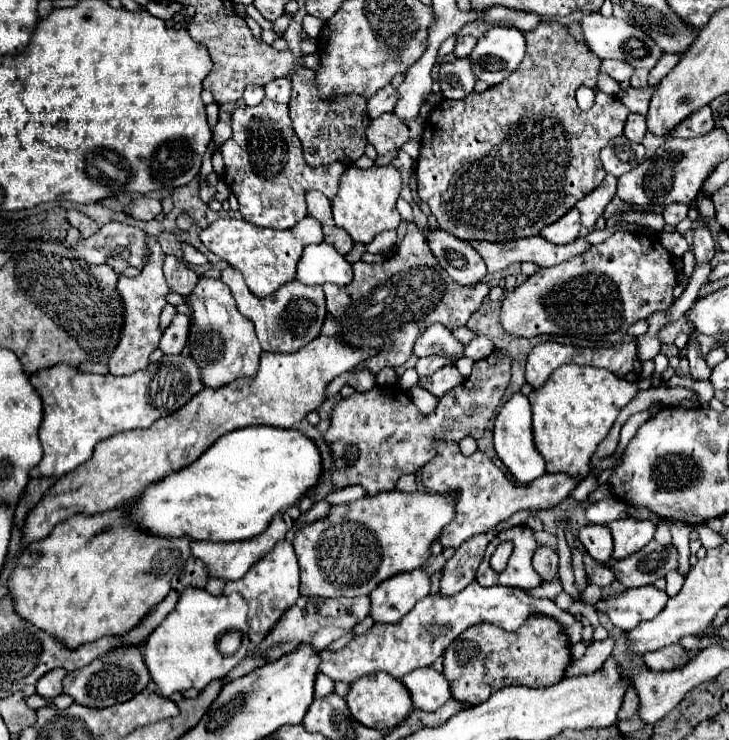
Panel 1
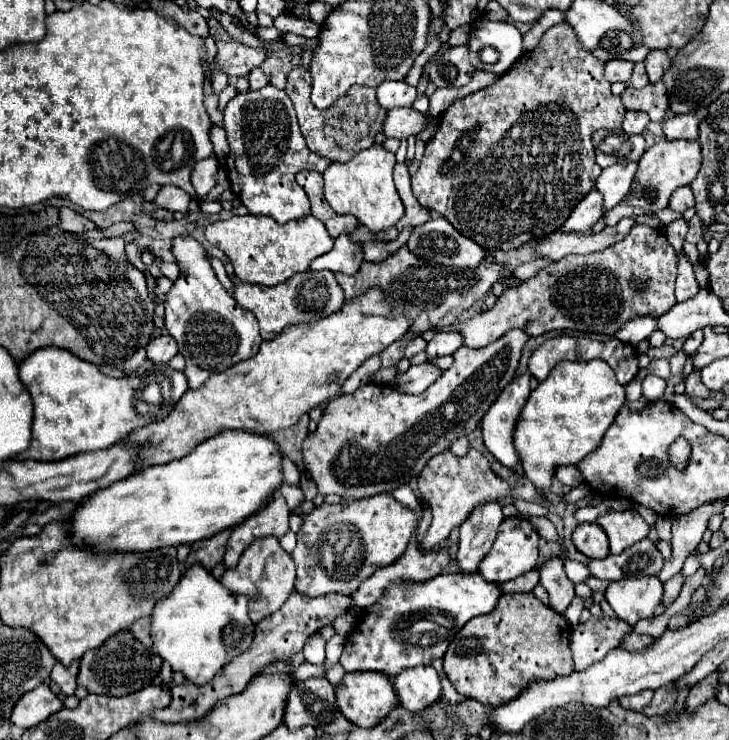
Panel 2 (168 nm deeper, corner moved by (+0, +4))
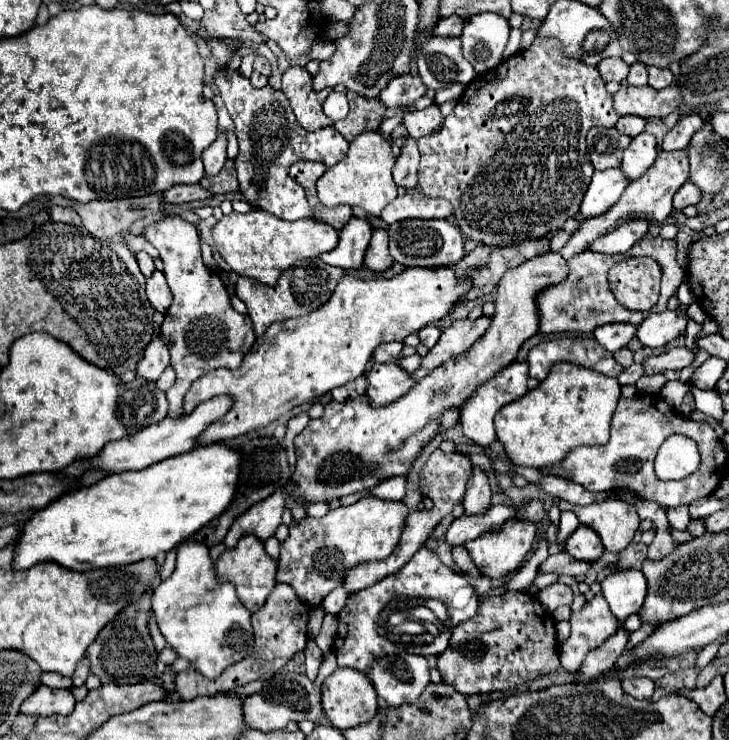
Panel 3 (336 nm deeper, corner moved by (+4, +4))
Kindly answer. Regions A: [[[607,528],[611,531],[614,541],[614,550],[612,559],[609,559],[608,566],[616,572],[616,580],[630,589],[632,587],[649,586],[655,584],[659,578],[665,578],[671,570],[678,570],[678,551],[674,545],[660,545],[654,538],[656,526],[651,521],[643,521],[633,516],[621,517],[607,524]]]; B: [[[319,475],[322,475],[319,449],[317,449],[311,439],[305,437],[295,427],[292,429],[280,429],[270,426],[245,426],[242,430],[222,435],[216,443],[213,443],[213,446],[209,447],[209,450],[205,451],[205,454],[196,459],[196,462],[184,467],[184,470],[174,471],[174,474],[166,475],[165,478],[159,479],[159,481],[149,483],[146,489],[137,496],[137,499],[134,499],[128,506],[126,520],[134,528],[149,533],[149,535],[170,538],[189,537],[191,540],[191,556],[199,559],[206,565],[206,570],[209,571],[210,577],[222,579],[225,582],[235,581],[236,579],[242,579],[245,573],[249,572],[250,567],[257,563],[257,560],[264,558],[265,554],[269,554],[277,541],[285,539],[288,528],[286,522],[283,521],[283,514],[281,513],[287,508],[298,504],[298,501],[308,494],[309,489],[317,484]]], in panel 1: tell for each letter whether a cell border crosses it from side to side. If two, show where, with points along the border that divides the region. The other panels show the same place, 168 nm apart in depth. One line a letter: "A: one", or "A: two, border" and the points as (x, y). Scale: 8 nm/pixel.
A: two, border (653, 539), (638, 550), (633, 551), (627, 557), (612, 558)
B: two, border (280, 513), (254, 537), (227, 541), (191, 540)

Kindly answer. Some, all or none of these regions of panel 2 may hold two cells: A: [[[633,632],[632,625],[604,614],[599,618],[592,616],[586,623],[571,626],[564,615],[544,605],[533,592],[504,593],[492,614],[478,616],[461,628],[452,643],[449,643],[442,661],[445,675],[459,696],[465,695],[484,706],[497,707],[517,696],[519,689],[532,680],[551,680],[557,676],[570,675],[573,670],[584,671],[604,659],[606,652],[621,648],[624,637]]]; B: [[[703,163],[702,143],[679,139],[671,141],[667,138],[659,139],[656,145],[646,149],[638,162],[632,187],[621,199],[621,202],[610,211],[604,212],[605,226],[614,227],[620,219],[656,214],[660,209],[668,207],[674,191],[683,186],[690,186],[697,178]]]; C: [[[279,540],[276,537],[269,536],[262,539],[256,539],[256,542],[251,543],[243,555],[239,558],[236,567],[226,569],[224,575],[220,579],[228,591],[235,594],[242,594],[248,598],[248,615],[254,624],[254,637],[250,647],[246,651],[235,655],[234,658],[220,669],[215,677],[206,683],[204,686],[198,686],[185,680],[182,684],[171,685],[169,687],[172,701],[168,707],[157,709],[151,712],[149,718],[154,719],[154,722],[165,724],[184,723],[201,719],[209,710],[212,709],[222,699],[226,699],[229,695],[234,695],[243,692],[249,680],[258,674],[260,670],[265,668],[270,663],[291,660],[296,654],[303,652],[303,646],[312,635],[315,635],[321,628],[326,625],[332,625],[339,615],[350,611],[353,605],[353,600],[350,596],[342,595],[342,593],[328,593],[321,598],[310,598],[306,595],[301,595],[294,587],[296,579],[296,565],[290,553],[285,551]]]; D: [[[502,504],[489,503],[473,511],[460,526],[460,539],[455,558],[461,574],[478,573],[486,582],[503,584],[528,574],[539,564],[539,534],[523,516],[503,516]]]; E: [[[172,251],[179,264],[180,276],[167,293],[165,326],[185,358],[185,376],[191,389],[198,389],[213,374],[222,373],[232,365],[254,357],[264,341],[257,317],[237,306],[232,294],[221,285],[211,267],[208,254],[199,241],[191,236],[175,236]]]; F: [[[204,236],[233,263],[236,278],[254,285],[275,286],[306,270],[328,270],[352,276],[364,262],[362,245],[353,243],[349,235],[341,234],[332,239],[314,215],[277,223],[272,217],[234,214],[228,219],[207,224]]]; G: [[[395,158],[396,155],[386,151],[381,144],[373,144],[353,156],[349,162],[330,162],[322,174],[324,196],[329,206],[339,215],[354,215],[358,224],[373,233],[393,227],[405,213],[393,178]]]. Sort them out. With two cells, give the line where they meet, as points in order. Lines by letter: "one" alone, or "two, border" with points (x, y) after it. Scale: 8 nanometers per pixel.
A: two, border (572, 626), (568, 640), (574, 669)
B: one
C: two, border (294, 589), (276, 610), (254, 624)
D: two, border (505, 518), (497, 528), (491, 548), (478, 564), (478, 572)
E: one
F: two, border (334, 239), (332, 246), (328, 250), (318, 254), (310, 261), (308, 269)
G: one

